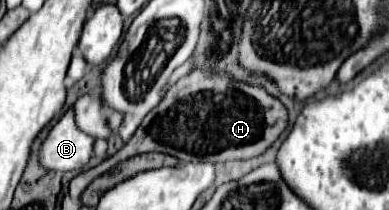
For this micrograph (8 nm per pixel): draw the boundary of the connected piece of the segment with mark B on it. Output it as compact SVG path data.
M70 108L44 140L40 162L48 170L80 170L90 162L92 150L94 138L76 128L74 110Z

